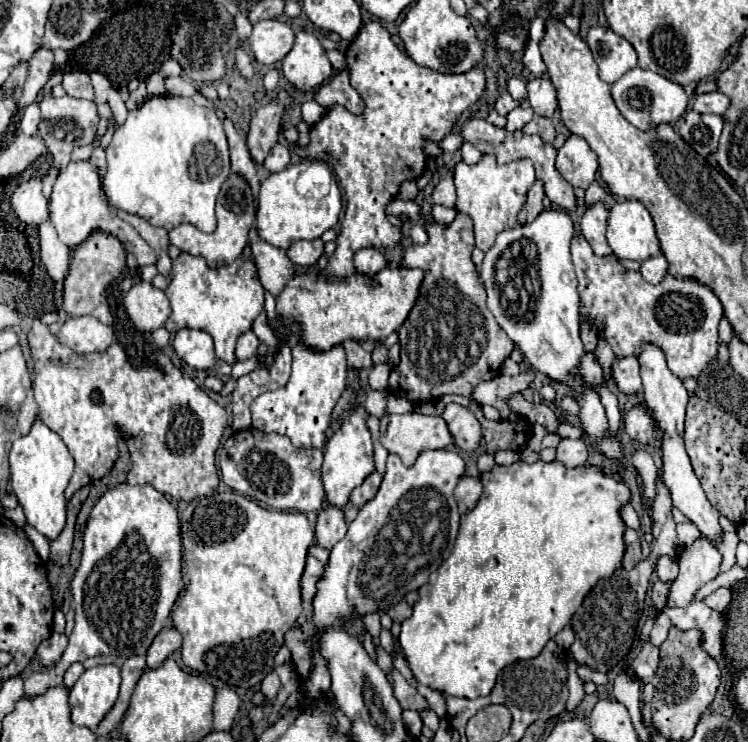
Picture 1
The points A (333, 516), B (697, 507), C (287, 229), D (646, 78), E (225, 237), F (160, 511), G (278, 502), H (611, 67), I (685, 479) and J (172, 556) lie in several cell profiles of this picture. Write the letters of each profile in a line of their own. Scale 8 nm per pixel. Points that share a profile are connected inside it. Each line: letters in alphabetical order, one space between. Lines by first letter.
A
B I
C
D
E
F J
G
H

